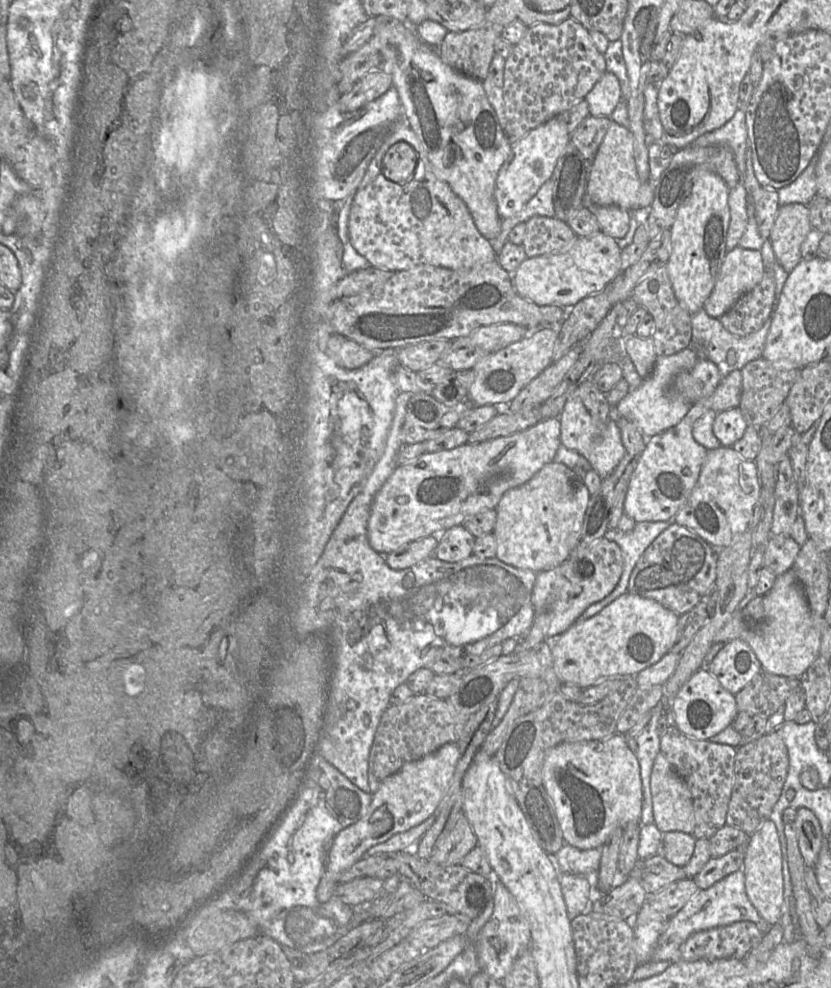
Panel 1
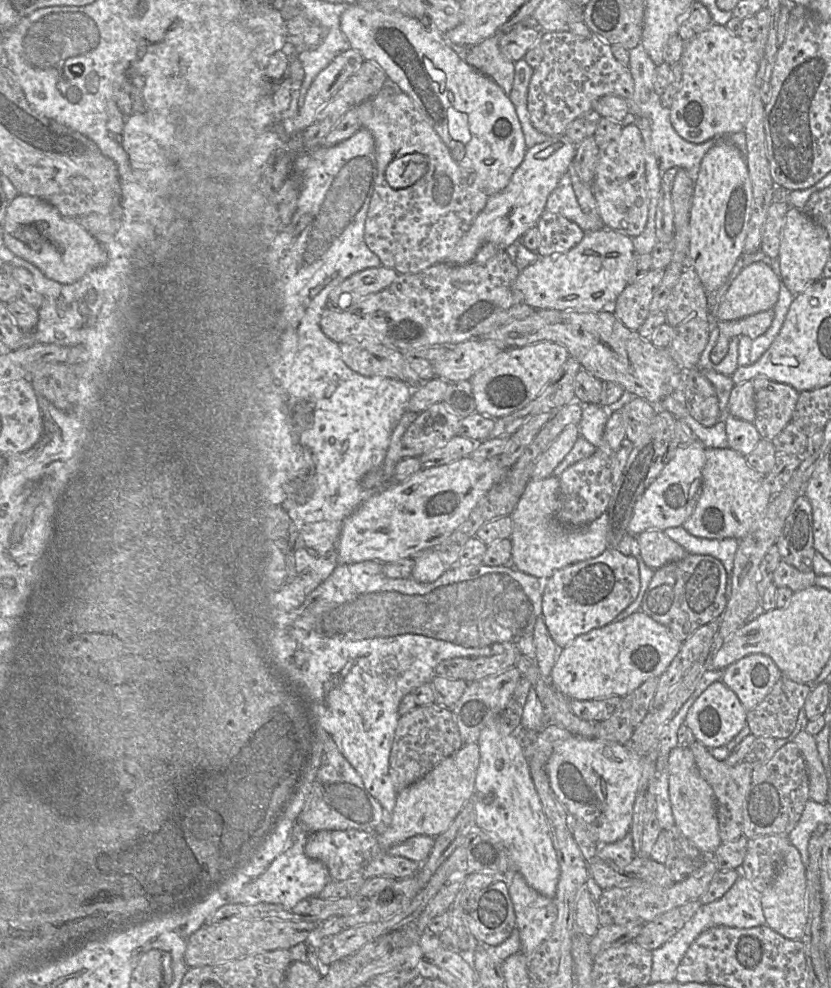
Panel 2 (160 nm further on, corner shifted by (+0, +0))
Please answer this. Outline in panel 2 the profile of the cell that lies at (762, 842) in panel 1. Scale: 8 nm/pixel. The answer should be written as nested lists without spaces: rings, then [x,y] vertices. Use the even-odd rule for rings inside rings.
[[[789,845],[780,871],[774,880],[761,892],[761,904],[766,926],[783,937],[810,943],[806,865],[802,861],[800,852],[793,845]]]

